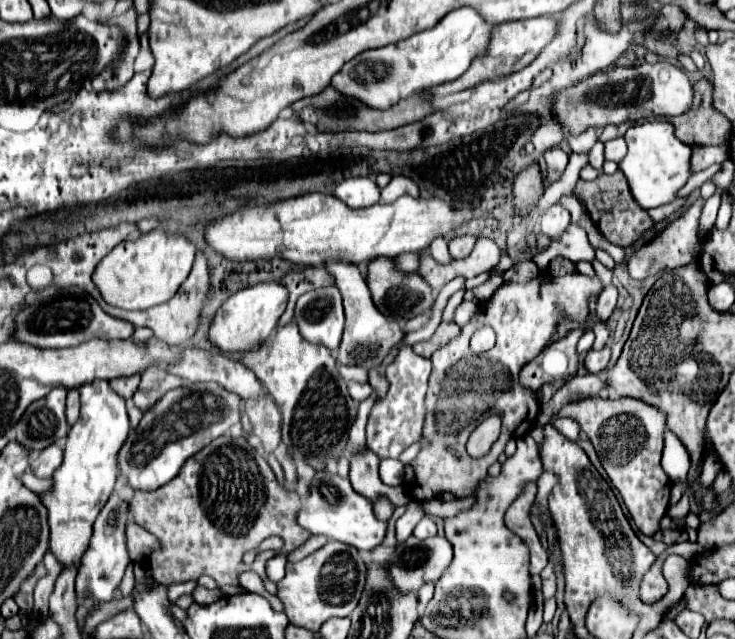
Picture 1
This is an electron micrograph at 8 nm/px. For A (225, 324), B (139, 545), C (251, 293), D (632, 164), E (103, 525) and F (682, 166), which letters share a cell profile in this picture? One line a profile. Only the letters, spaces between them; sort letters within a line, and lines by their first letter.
A C
B
D F
E

